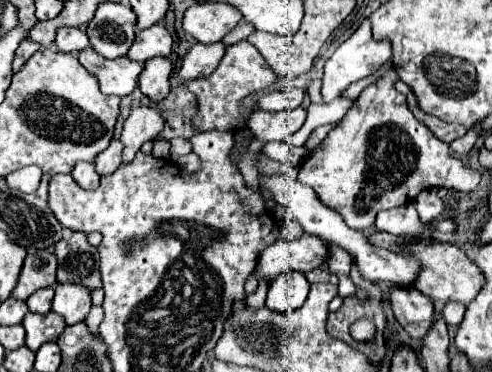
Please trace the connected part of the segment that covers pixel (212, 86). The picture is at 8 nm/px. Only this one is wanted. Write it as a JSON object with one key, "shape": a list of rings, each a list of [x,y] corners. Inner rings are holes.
{"shape":[[[240,41],[236,45],[230,45],[218,65],[218,69],[206,77],[206,79],[194,79],[186,83],[186,87],[198,97],[198,115],[194,117],[194,127],[198,131],[206,129],[220,129],[228,131],[230,127],[240,127],[242,125],[242,115],[240,115],[240,103],[246,95],[262,91],[270,87],[278,77],[274,71],[270,71],[268,63],[262,59],[262,55],[248,43]]]}

